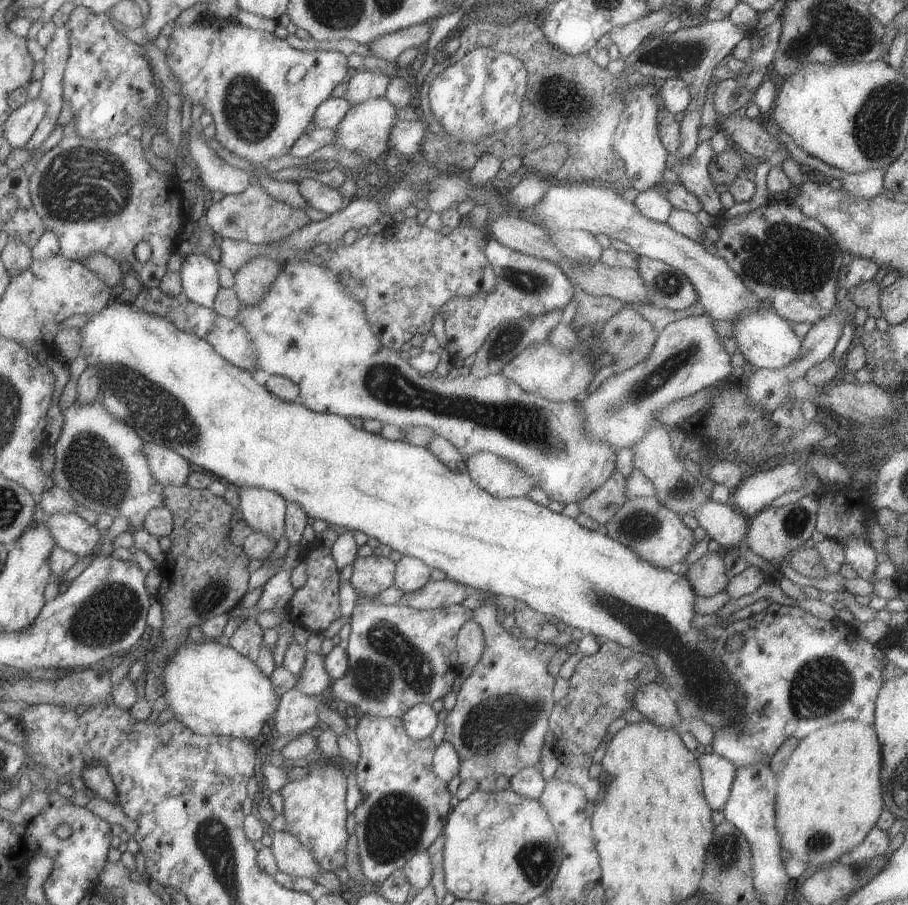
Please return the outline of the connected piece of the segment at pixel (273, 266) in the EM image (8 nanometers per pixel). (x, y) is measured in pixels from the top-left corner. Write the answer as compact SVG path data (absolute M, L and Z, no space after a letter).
M269 257L254 258L237 271L234 289L242 304L251 307L259 303L281 271L281 264Z

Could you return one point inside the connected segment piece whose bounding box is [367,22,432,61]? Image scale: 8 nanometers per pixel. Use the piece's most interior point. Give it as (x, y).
(389, 46)

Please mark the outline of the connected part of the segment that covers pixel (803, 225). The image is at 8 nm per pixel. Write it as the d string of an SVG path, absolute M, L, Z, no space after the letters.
M771 197L766 204L731 219L721 216L715 226L720 238L713 252L721 257L745 286L767 308L792 323L815 324L836 307L835 282L843 251L817 220L806 217L785 197Z

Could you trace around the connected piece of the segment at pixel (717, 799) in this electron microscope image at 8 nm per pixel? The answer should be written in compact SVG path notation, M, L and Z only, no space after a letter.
M717 753L696 755L701 773L702 793L711 810L721 811L729 796L736 766Z

